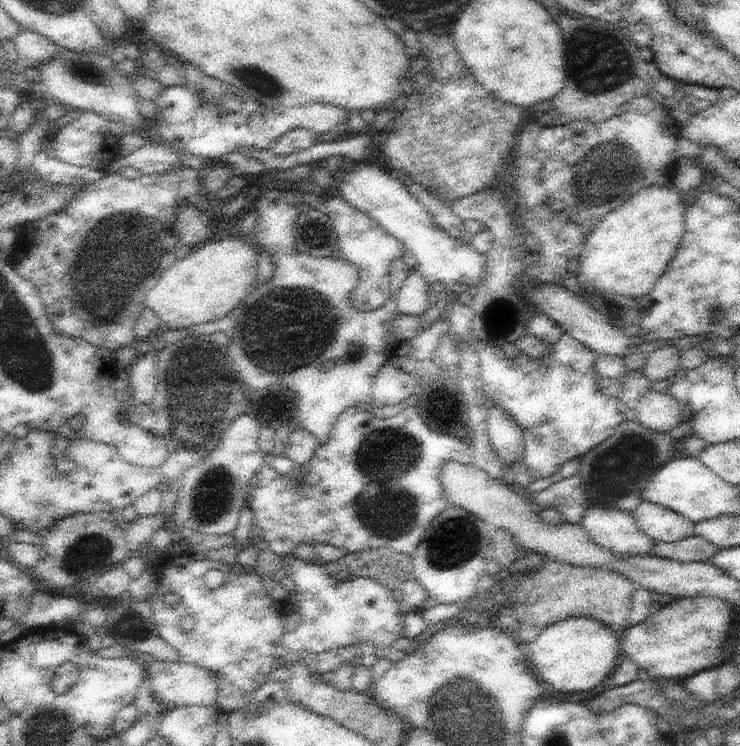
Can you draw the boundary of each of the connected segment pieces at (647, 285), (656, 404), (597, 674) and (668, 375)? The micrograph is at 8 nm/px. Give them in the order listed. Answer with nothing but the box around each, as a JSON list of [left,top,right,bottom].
[[579,184,689,298],[637,390,683,434],[527,616,621,692],[639,344,681,384]]

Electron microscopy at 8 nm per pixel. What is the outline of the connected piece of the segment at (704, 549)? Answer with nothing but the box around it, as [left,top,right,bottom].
[653,536,719,564]

